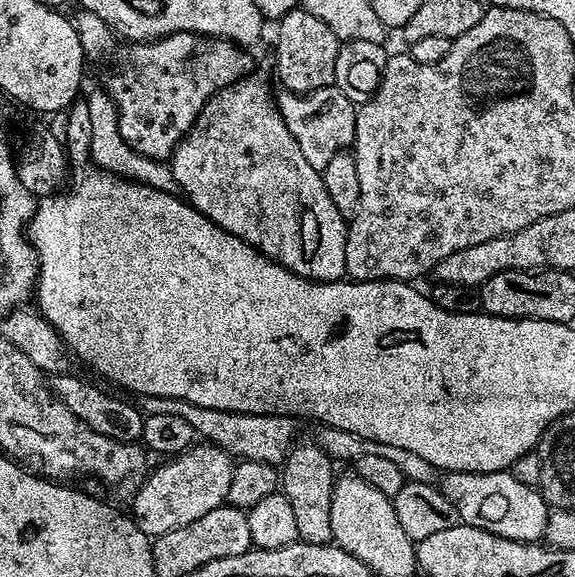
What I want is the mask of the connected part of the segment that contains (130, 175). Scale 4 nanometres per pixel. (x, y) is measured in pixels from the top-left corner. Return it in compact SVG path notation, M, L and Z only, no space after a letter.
M97 89L90 96L86 96L88 105L89 124L89 155L90 162L102 170L108 170L113 175L127 178L134 183L147 185L149 188L159 189L160 192L178 194L180 187L175 181L172 166L160 160L143 157L138 151L132 150L118 129L118 111L114 101L103 89Z

